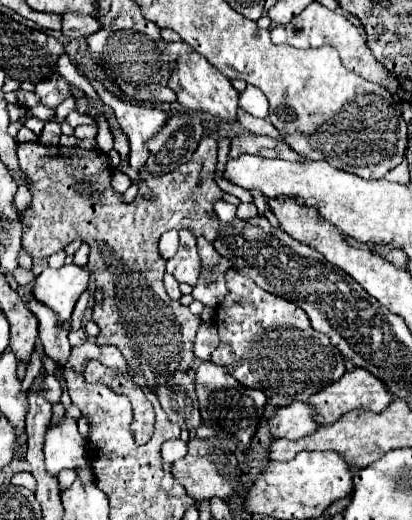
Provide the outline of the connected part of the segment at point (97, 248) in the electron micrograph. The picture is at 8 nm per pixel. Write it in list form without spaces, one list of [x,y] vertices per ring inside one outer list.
[[[204,138],[194,156],[190,158],[190,162],[170,172],[170,176],[142,178],[154,192],[154,198],[152,200],[136,198],[132,204],[124,204],[122,194],[112,190],[110,186],[112,168],[102,152],[84,148],[44,146],[38,142],[24,142],[16,150],[20,168],[28,178],[26,186],[32,194],[30,206],[24,212],[20,212],[22,246],[28,248],[32,258],[48,258],[50,254],[68,246],[76,238],[90,246],[90,272],[96,278],[96,286],[102,288],[104,292],[104,300],[98,306],[94,306],[94,322],[100,326],[96,344],[114,344],[126,358],[130,372],[138,368],[146,376],[150,388],[156,384],[158,370],[190,368],[194,362],[194,336],[202,320],[198,316],[192,316],[186,306],[182,306],[180,302],[172,300],[166,294],[162,284],[162,276],[166,272],[166,260],[158,252],[158,240],[164,232],[172,228],[198,230],[210,242],[218,236],[220,222],[214,218],[214,202],[220,200],[224,192],[214,182],[216,150],[218,150],[216,140]]]

